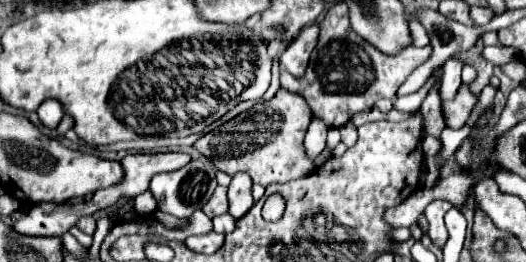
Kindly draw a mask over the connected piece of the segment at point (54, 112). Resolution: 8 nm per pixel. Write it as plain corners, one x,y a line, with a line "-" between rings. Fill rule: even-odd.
47,99
47,101
37,109
37,115
39,115
39,119
41,119
41,123
43,123
45,127
55,129
55,127
61,123
61,119
63,119
65,109
63,109
63,105
61,105
57,99

